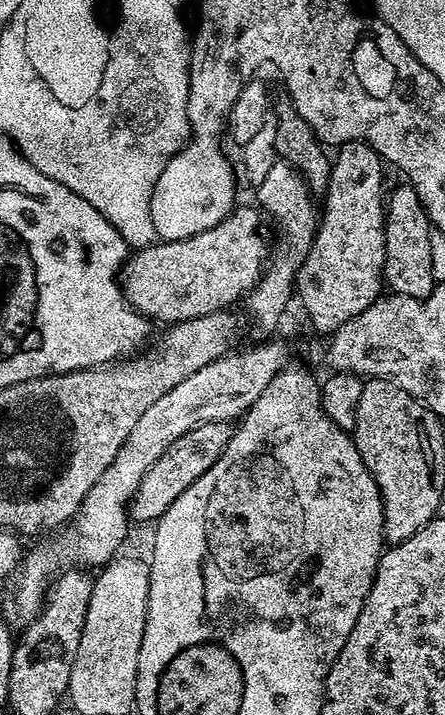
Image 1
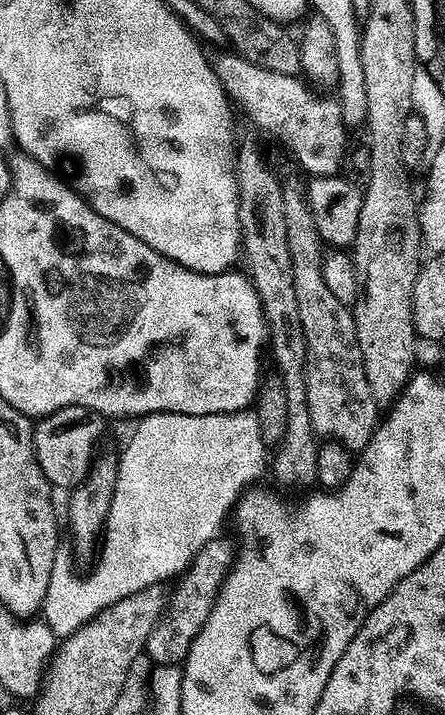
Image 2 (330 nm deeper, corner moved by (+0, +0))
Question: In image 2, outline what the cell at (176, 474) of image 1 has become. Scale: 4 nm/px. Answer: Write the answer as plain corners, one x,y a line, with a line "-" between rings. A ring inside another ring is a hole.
77,404
35,421
32,441
36,461
53,489
71,490
88,477
94,453
97,451
96,443
104,432
104,424
106,424
105,417
100,413
91,412
89,408

